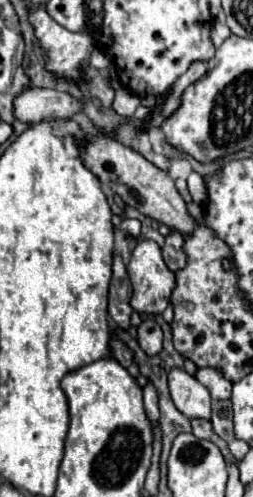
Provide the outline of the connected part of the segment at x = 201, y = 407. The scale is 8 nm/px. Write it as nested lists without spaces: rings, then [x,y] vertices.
[[[171,370],[169,372],[169,392],[175,406],[187,418],[203,418],[211,420],[211,396],[205,386],[201,386],[193,376],[185,370]]]

